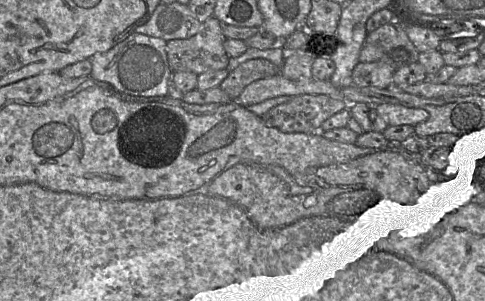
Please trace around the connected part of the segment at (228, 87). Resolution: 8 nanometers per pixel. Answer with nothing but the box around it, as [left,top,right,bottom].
[219,59,279,100]

